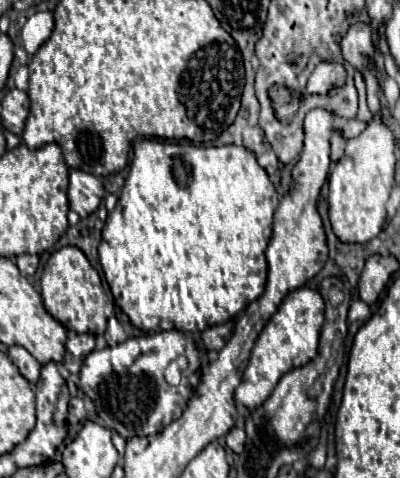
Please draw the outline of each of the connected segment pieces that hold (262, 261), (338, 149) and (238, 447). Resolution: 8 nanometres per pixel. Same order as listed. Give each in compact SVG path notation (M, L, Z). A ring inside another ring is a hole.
M140 139L134 143L134 157L130 165L130 175L124 183L124 189L120 193L118 205L107 216L104 229L102 229L102 243L98 247L100 253L100 265L104 269L104 277L110 285L110 291L114 295L116 305L128 315L132 325L136 325L142 331L166 331L176 329L182 333L198 335L208 327L222 325L226 321L236 319L248 303L256 301L266 285L266 247L272 235L272 217L278 207L278 193L274 185L270 183L266 171L258 165L254 153L250 153L246 147L238 145L224 145L224 147L196 147L190 143L168 143L158 139Z
M336 127L334 137L332 137L332 161L334 161L334 163L342 159L342 155L344 155L344 145L346 145L346 139L342 139L340 127Z
M232 429L228 435L226 435L226 445L234 451L234 453L240 453L244 449L244 441L246 441L246 433L244 429Z

